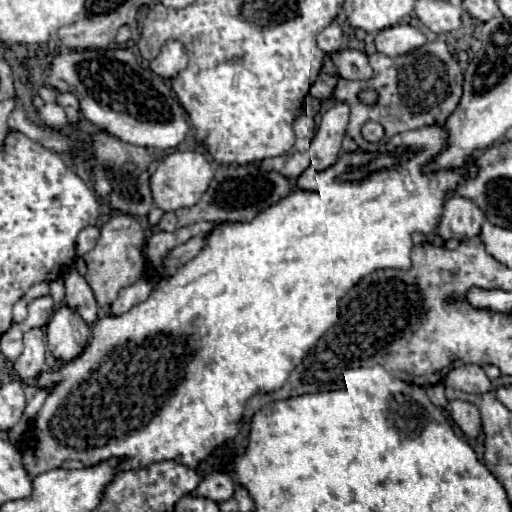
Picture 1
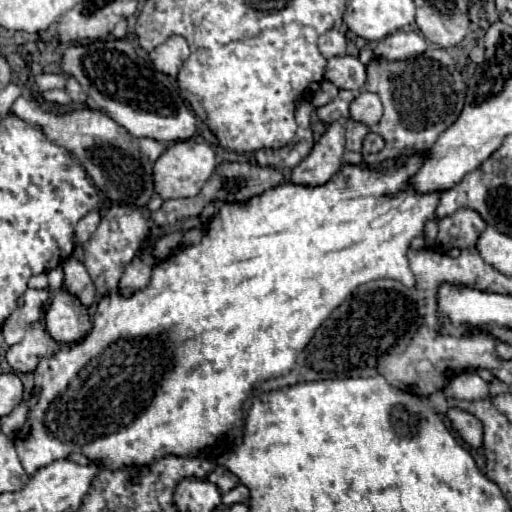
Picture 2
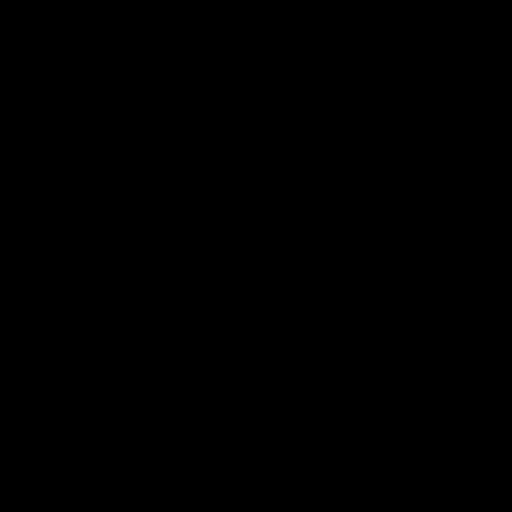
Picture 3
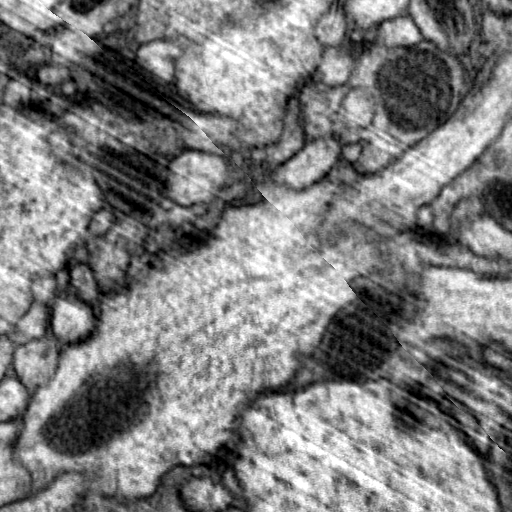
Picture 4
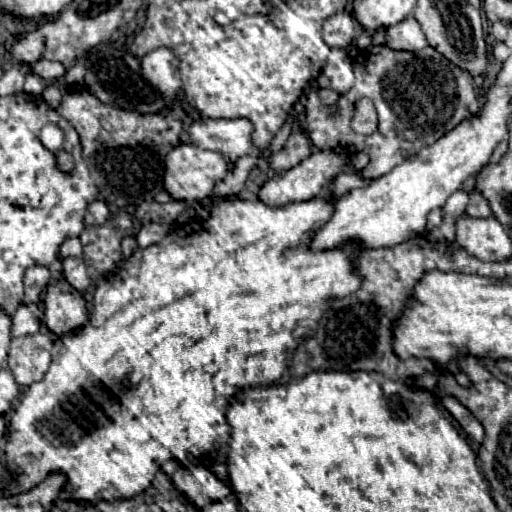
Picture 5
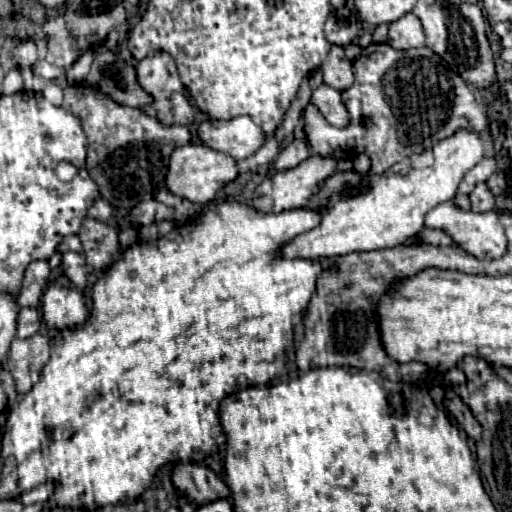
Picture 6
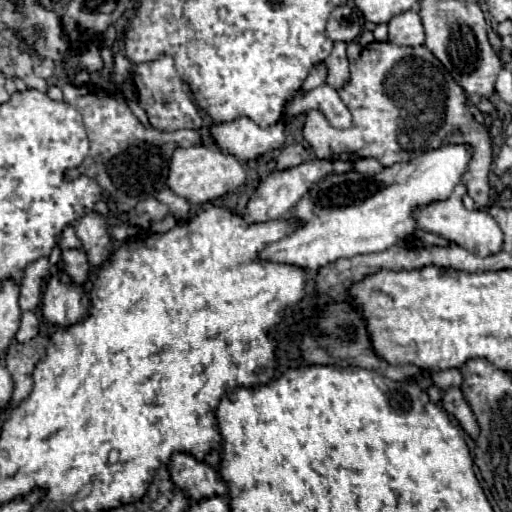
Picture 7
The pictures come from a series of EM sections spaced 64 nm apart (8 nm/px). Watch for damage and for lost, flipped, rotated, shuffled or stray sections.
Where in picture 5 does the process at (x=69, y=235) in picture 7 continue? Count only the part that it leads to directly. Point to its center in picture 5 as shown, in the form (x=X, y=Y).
(x=73, y=247)

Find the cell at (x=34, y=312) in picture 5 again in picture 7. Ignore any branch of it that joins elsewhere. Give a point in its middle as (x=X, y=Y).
(x=29, y=326)

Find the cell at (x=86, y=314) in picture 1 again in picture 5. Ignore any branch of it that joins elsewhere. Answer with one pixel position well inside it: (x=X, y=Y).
(x=75, y=271)

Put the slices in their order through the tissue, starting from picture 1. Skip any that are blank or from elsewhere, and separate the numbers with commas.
1, 2, 4, 5, 6, 7

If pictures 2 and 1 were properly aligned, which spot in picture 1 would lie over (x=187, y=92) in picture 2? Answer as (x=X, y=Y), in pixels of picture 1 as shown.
(x=187, y=102)

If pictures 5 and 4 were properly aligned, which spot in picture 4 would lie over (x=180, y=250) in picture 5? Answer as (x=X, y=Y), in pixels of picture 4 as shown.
(x=186, y=256)

